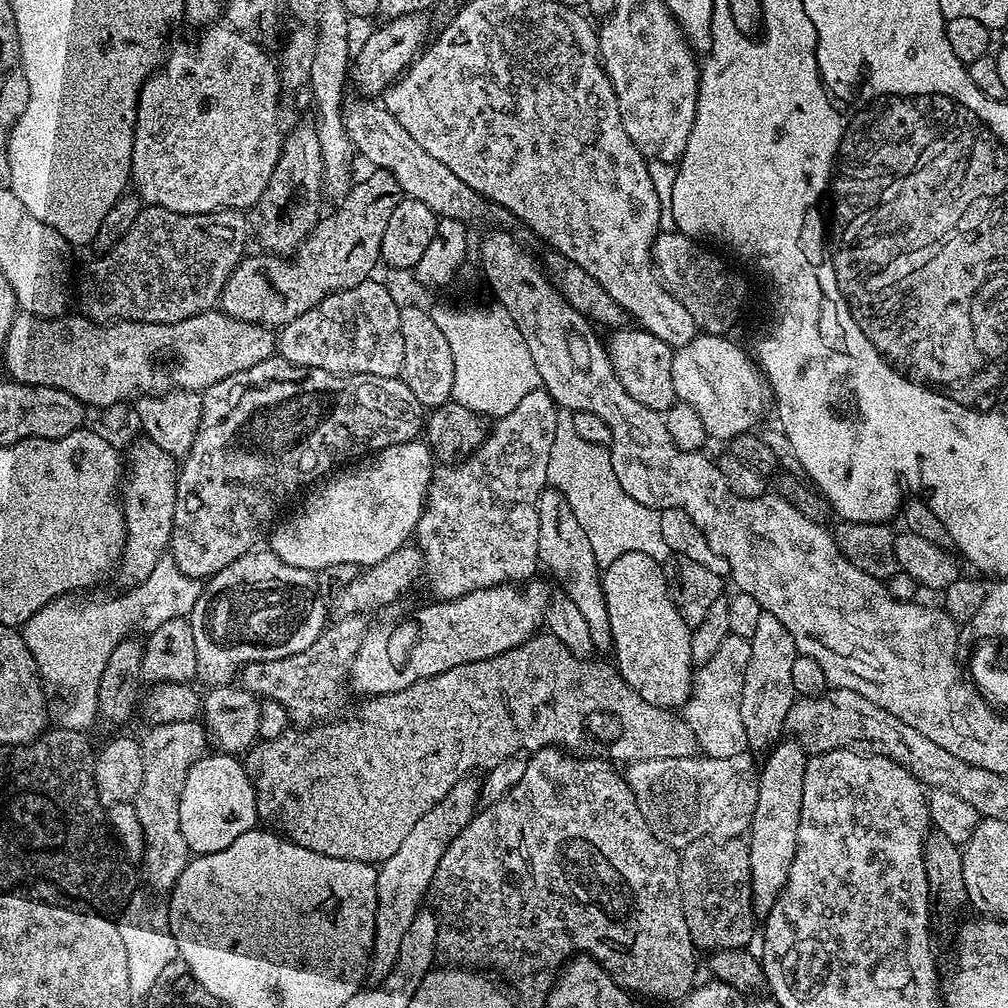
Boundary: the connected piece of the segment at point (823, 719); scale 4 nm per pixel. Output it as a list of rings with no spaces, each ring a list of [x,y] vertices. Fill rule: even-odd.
[[[835,686],[826,690],[820,698],[799,697],[784,724],[787,731],[794,729],[793,737],[809,755],[847,748],[849,752],[863,752],[866,756],[885,756],[901,764],[929,789],[950,791],[970,806],[980,804],[980,808],[984,808],[984,770],[962,762],[962,758],[954,758],[950,750],[942,750],[942,746],[930,742],[926,734],[918,734],[914,726],[906,726],[894,718],[894,714],[862,698],[862,694]]]

